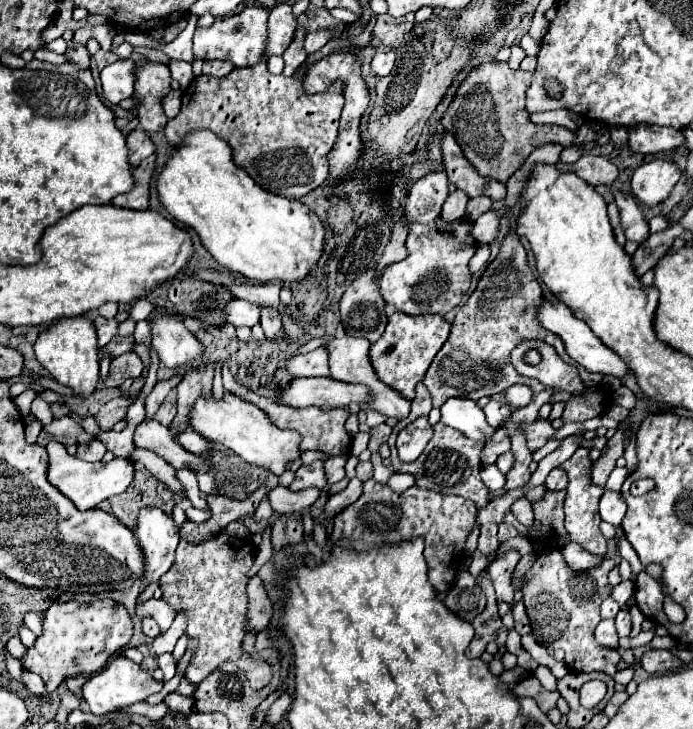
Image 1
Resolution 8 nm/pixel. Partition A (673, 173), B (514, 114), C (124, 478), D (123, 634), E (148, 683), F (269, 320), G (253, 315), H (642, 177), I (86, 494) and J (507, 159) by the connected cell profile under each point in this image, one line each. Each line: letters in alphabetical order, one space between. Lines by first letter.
A H
B J
C I
D
E
F
G

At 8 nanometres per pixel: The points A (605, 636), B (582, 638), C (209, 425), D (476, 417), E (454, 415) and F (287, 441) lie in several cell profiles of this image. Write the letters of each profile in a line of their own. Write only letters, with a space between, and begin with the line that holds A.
A
B
C F
D E

